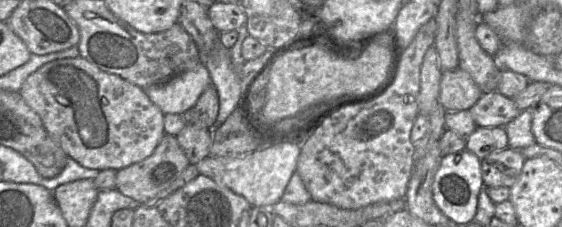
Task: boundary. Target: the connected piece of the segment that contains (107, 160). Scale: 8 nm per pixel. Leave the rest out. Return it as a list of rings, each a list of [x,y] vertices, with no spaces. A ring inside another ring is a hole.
[[[82,57],[59,59],[41,66],[29,75],[19,93],[42,120],[43,127],[58,142],[68,157],[80,165],[99,171],[120,170],[149,157],[165,134],[162,110],[141,87],[102,71]]]

